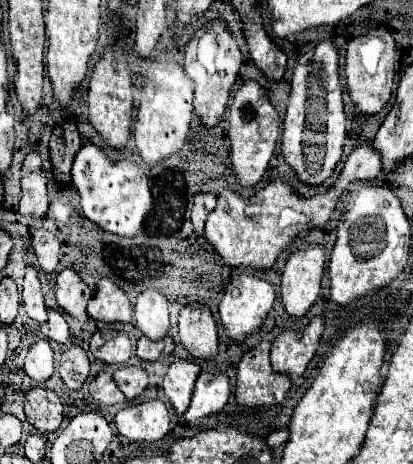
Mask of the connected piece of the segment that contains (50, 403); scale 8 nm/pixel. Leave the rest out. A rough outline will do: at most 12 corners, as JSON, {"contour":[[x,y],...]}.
{"contour":[[50,389],[24,395],[28,423],[40,433],[56,431],[62,401]]}

